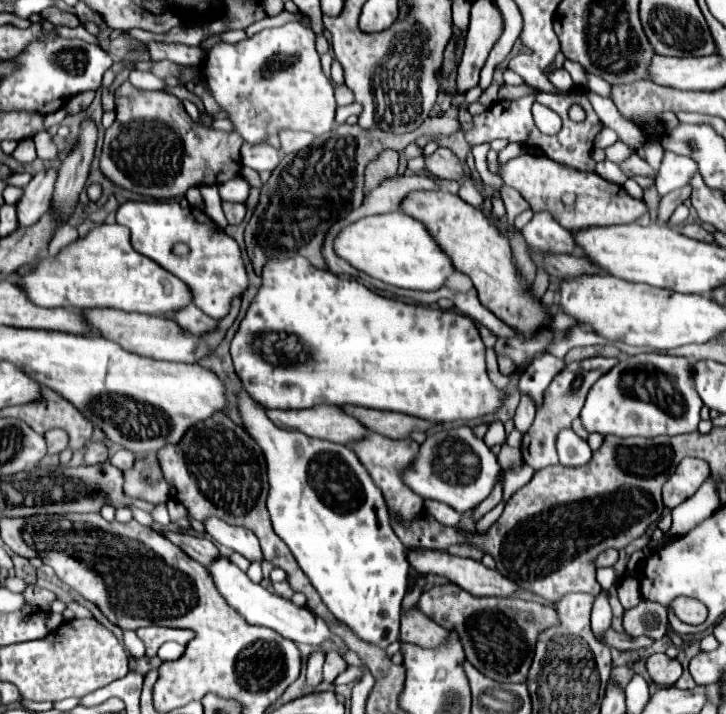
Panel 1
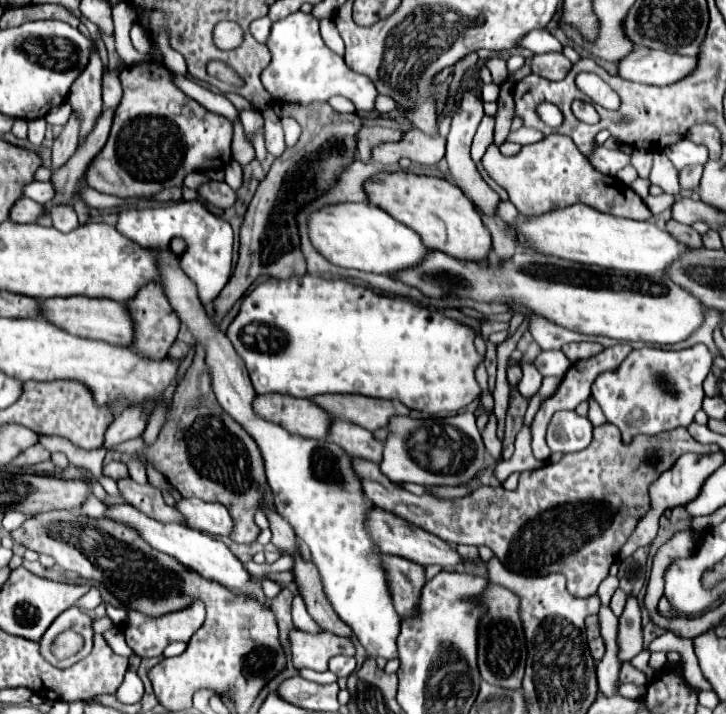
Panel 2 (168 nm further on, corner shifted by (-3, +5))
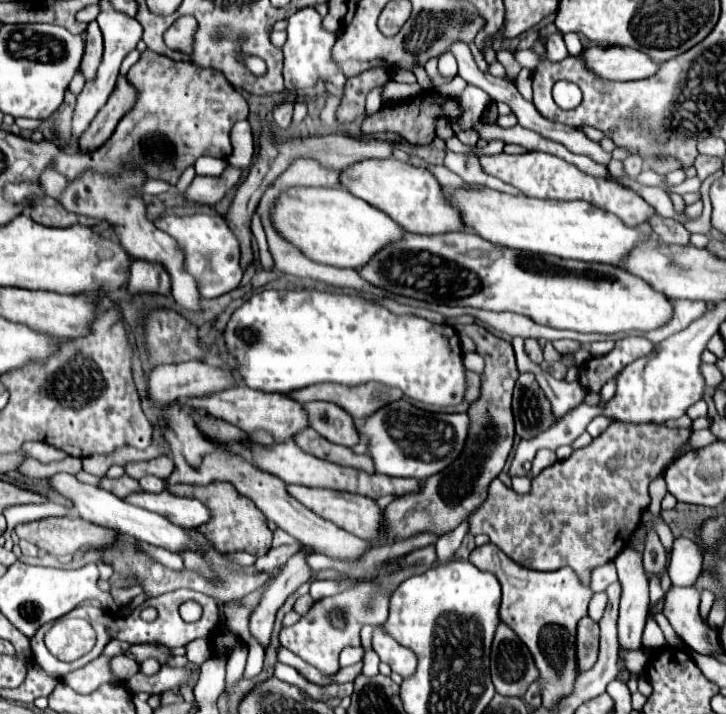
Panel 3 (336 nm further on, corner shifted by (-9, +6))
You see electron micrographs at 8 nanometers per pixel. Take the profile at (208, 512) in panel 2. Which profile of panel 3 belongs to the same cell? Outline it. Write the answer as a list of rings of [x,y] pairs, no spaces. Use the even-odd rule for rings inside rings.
[[[167,490],[159,494],[149,494],[149,492],[139,492],[139,494],[129,494],[127,498],[129,504],[135,504],[139,508],[145,508],[149,512],[155,512],[169,522],[175,522],[177,526],[183,526],[187,530],[197,528],[205,524],[211,516],[209,510],[193,498],[179,498],[169,494]]]

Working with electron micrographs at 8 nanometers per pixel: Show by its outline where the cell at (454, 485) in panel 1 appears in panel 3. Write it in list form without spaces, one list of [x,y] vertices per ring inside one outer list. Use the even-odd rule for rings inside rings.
[[[401,398],[371,414],[371,418],[363,420],[357,430],[361,436],[367,436],[369,456],[375,462],[377,472],[425,480],[447,468],[461,454],[467,438],[467,426],[467,414],[433,414],[415,408],[407,398]]]

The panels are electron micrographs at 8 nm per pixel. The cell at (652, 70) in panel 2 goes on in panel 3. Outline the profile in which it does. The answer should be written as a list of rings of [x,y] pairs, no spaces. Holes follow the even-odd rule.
[[[589,46],[581,50],[579,58],[593,74],[619,82],[649,78],[659,70],[659,64],[647,54],[621,46]]]

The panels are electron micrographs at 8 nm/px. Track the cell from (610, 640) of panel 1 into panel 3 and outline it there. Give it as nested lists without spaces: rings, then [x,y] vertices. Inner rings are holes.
[[[589,616],[579,620],[577,626],[577,662],[579,662],[579,672],[585,672],[593,668],[597,662],[599,654],[599,624],[593,622]]]

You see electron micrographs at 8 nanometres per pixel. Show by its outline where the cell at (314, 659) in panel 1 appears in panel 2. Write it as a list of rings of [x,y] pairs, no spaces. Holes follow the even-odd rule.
[[[291,633],[291,659],[297,669],[313,669],[327,671],[327,661],[333,655],[355,655],[353,641],[347,637],[337,637],[333,633]]]

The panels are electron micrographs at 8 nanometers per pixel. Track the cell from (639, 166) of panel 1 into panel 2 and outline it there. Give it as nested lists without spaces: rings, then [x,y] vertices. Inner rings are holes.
[[[597,147],[595,153],[589,157],[589,161],[597,171],[601,171],[605,175],[615,175],[619,169],[623,169],[631,163],[631,157],[619,149],[609,151],[605,147]]]

